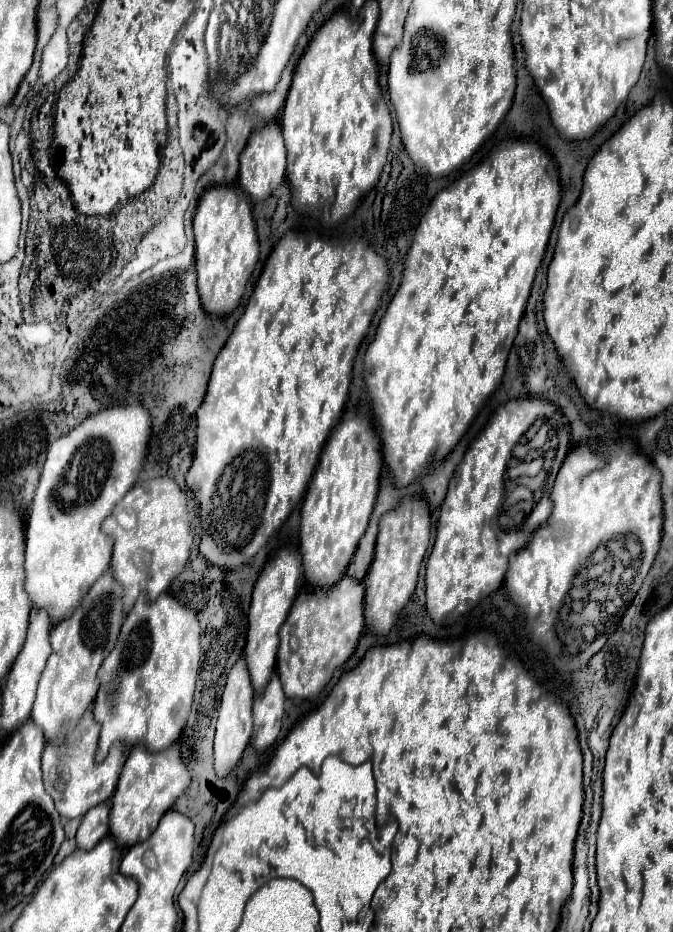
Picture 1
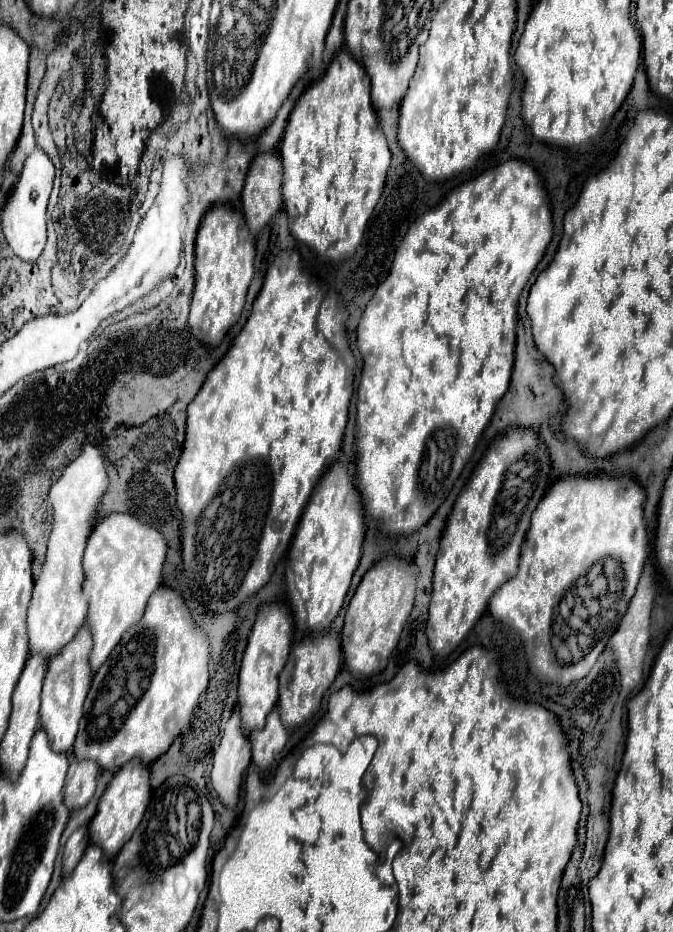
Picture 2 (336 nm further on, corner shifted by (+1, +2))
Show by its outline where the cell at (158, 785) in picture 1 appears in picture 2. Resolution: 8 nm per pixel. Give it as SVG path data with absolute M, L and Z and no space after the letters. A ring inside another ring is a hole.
M135 758L135 760L127 762L105 788L105 792L99 800L99 806L97 806L97 814L93 816L93 820L89 824L89 834L91 834L91 842L103 850L103 856L107 860L115 858L115 854L121 850L121 846L125 846L125 842L129 842L129 838L137 830L139 822L143 820L145 808L151 798L149 776L151 776L149 766L145 766L139 758Z

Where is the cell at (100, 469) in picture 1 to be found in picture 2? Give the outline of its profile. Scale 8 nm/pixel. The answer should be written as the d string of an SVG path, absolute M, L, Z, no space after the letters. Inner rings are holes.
M83 446L79 456L75 456L75 460L65 466L59 480L49 490L47 506L53 516L51 536L47 542L43 568L35 578L31 606L27 614L31 652L41 652L47 658L55 656L57 650L61 650L85 622L89 598L83 594L85 574L81 568L81 558L89 534L95 528L95 512L107 492L107 486L109 480L103 452L97 446Z

